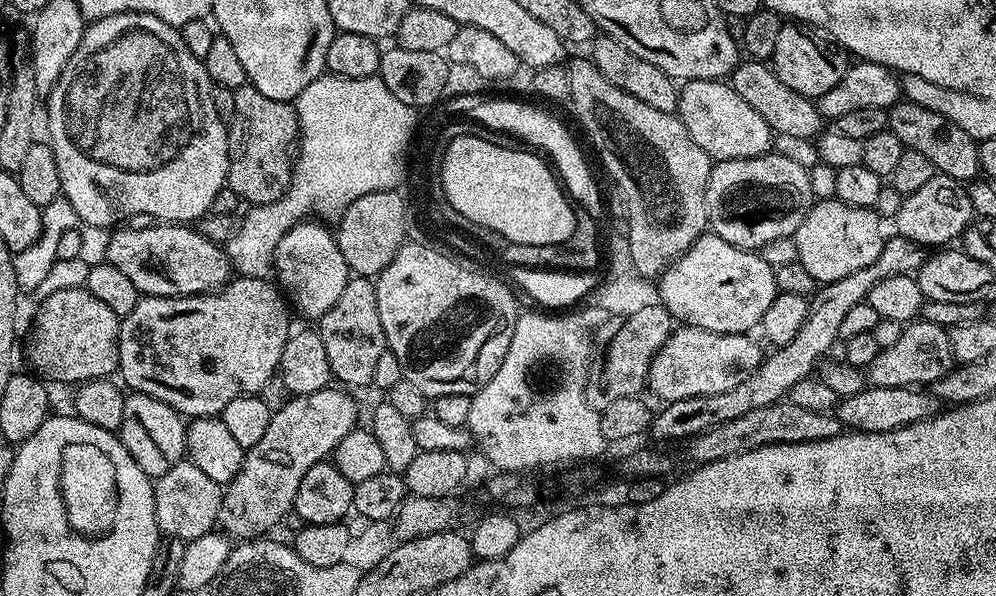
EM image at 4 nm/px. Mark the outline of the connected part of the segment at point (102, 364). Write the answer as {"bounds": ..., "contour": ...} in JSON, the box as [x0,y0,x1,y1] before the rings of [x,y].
{"bounds":[28,287,121,386],"contour":[[[87,287],[60,288],[57,292],[50,293],[36,312],[36,321],[32,324],[32,345],[28,348],[28,360],[37,368],[33,368],[37,373],[45,377],[53,376],[56,380],[65,380],[72,386],[111,377],[120,366],[118,354],[120,322],[121,317],[116,316],[114,310],[110,310],[110,306],[105,306],[99,298],[94,298],[94,294],[90,294]]]}

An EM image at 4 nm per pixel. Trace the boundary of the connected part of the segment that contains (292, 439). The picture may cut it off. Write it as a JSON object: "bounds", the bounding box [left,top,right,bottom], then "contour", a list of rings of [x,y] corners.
{"bounds":[222,386,357,542],"contour":[[[329,386],[314,394],[292,396],[280,409],[277,407],[273,411],[270,426],[266,426],[266,434],[262,434],[258,446],[245,451],[242,470],[238,470],[236,477],[223,489],[222,528],[229,537],[240,542],[263,537],[271,533],[268,531],[275,524],[277,527],[284,517],[293,511],[298,486],[302,478],[306,478],[306,470],[310,470],[310,466],[327,461],[336,451],[338,442],[342,442],[342,438],[346,438],[346,434],[350,434],[353,428],[357,427],[356,400],[347,394],[352,395],[343,387]]]}

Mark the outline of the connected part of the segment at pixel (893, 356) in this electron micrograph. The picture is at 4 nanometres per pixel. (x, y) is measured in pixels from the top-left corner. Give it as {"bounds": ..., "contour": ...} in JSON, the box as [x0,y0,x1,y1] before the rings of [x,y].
{"bounds":[866,318,954,388],"contour":[[[923,318],[909,323],[894,346],[881,349],[866,369],[866,380],[874,388],[914,388],[932,386],[954,367],[948,328]]]}

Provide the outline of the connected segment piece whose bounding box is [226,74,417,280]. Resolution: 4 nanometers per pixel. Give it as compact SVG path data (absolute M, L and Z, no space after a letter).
M325 74L302 90L294 107L299 139L292 184L281 200L249 207L249 212L243 213L238 234L226 245L235 271L242 276L265 279L273 271L278 242L300 221L312 217L324 222L339 221L340 215L358 198L371 192L399 189L404 180L404 155L417 115L406 102L398 102L386 90L379 75L351 80Z

